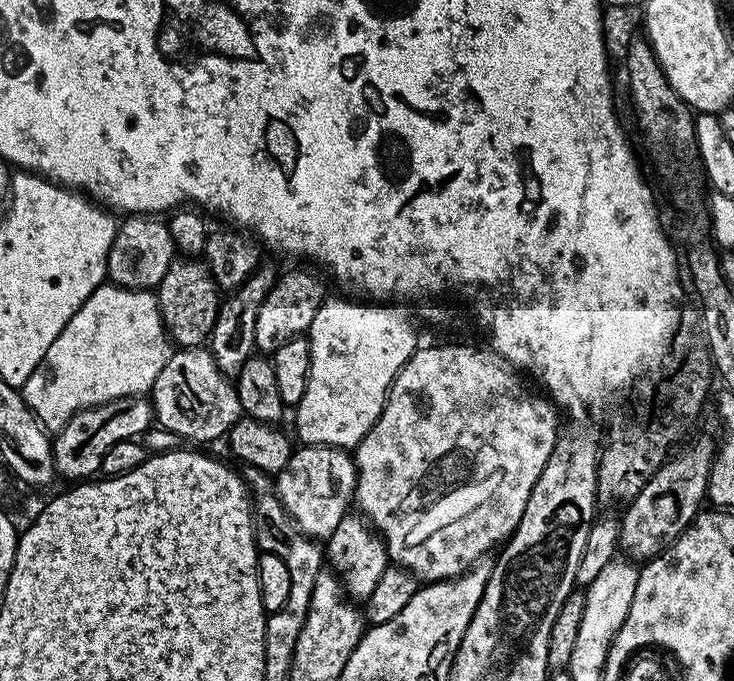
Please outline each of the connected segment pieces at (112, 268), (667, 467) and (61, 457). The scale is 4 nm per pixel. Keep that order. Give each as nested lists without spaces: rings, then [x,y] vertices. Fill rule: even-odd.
[[[128,214],[119,221],[108,255],[107,279],[119,288],[154,290],[177,255],[171,232],[163,219],[152,214]]]
[[[696,440],[689,448],[682,449],[677,456],[675,453],[671,458],[665,460],[662,467],[656,469],[655,474],[646,482],[646,486],[642,486],[638,495],[625,507],[628,509],[625,510],[624,514],[622,513],[622,517],[619,519],[619,551],[621,553],[625,552],[630,559],[640,560],[639,562],[653,560],[655,556],[665,552],[689,528],[692,521],[699,517],[702,511],[700,503],[705,503],[708,495],[708,479],[717,451],[717,441]]]
[[[143,395],[127,396],[93,408],[83,408],[70,418],[70,422],[66,422],[63,430],[55,433],[52,440],[52,453],[56,471],[61,477],[65,476],[66,479],[72,480],[68,482],[87,481],[100,472],[102,454],[106,454],[106,450],[110,450],[114,442],[143,437],[153,424],[151,399]]]

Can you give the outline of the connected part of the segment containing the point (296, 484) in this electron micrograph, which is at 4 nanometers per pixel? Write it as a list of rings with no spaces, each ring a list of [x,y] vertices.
[[[321,444],[300,446],[293,451],[290,462],[286,462],[284,469],[274,477],[274,483],[289,520],[304,535],[324,542],[338,530],[338,522],[349,515],[356,494],[356,461],[343,448],[327,448]]]

